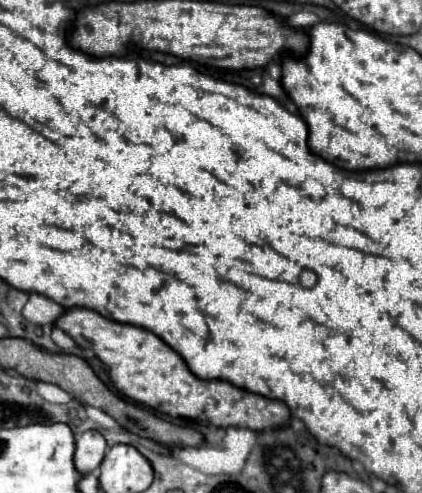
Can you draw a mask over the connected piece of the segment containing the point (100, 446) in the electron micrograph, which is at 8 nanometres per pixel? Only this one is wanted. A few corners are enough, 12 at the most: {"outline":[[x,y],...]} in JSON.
{"outline":[[98,430],[76,438],[76,468],[82,474],[100,466],[106,440]]}

